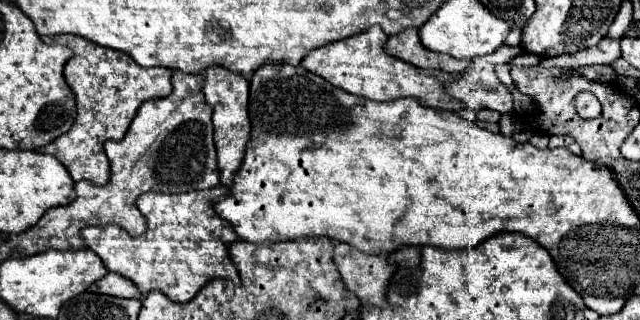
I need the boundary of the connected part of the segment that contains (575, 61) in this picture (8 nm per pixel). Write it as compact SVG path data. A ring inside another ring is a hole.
M602 38L594 48L586 48L582 52L570 54L570 56L554 56L546 58L540 66L550 68L550 66L570 66L570 68L580 68L586 64L612 64L614 60L620 58L620 40L610 40Z

